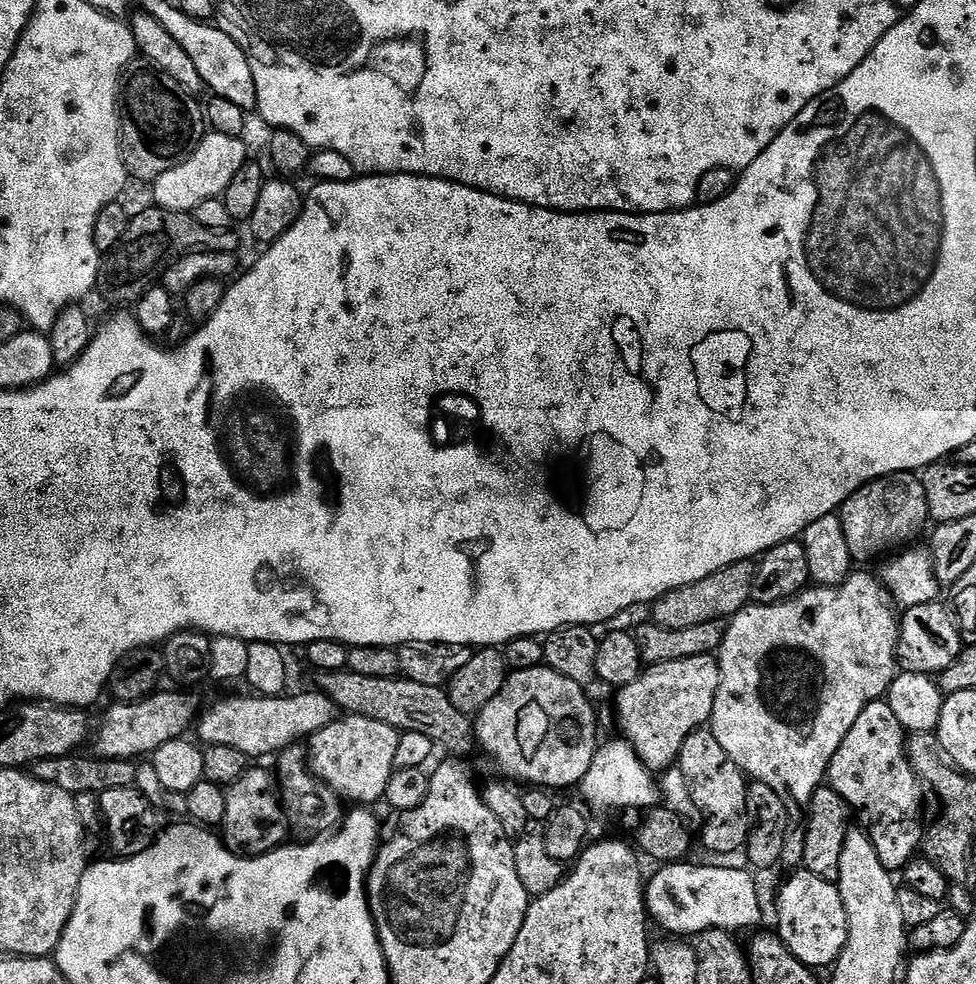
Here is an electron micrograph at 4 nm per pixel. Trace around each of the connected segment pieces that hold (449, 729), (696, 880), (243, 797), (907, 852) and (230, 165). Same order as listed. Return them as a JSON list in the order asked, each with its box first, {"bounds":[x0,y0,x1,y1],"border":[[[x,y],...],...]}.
[{"bounds":[317,669,477,758],"border":[[[348,669],[342,671],[321,672],[317,675],[317,689],[328,695],[336,703],[341,713],[362,718],[374,718],[374,722],[386,722],[386,726],[394,726],[397,732],[417,732],[424,734],[437,749],[445,748],[445,753],[456,758],[465,758],[477,747],[476,730],[473,717],[462,714],[462,710],[454,710],[447,691],[444,688],[423,685],[420,682],[408,680],[403,676],[394,679],[369,678],[362,674],[354,674]]]},{"bounds":[644,863,760,938],"border":[[[688,863],[657,867],[657,872],[647,877],[644,902],[648,905],[648,915],[655,927],[657,924],[665,928],[668,931],[665,933],[676,938],[695,938],[712,928],[741,934],[747,928],[757,927],[756,907],[760,904],[760,892],[752,881],[753,873],[747,867],[723,868],[720,864]]]},{"bounds":[218,767,286,856],"border":[[[249,767],[226,791],[226,818],[218,825],[224,847],[238,856],[261,856],[264,852],[272,851],[272,831],[286,820],[280,781],[276,779],[275,771],[271,767]]]},{"bounds":[826,698,922,873],"border":[[[881,698],[870,702],[866,710],[858,714],[858,722],[850,726],[850,734],[842,738],[842,746],[838,746],[838,754],[834,754],[830,762],[826,780],[844,800],[845,805],[851,809],[855,818],[857,816],[860,819],[859,827],[868,835],[874,850],[878,850],[878,858],[882,861],[882,866],[886,866],[889,872],[899,873],[904,863],[921,851],[920,784],[922,788],[922,780],[908,760],[905,728],[891,710],[887,699]]]},{"bounds":[151,131,249,213],"border":[[[209,131],[204,141],[174,170],[166,170],[151,185],[155,207],[165,208],[171,212],[195,213],[202,202],[223,197],[226,186],[230,186],[230,178],[238,174],[240,167],[249,159],[248,152],[244,149],[245,141],[239,136],[227,136]]]}]

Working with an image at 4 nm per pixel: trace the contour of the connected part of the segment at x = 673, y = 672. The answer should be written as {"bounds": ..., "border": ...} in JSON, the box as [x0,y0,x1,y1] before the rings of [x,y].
{"bounds":[616,655,720,774],"border":[[[715,655],[698,658],[678,658],[678,662],[649,664],[640,673],[640,677],[630,686],[619,689],[616,696],[616,720],[620,723],[623,739],[638,754],[638,758],[653,774],[663,773],[679,761],[682,742],[690,738],[692,732],[705,727],[712,719],[714,698],[718,694],[720,662]]]}

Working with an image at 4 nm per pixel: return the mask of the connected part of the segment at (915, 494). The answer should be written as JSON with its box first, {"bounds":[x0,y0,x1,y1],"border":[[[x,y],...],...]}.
{"bounds":[838,472,930,562],"border":[[[895,472],[864,484],[839,508],[838,515],[842,531],[846,533],[846,546],[850,546],[850,554],[856,562],[879,561],[885,554],[911,545],[915,541],[912,539],[930,524],[924,482],[916,472]]]}

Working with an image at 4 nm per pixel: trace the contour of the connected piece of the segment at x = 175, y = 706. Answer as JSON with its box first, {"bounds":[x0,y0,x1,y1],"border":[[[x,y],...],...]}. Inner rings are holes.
{"bounds":[94,690,198,761],"border":[[[157,690],[145,700],[139,700],[133,704],[122,704],[119,702],[109,703],[109,708],[105,710],[104,717],[100,720],[100,725],[95,725],[94,740],[96,736],[95,755],[102,758],[118,758],[119,760],[135,761],[136,756],[140,758],[151,757],[153,752],[158,750],[158,746],[166,746],[166,742],[174,742],[189,735],[188,731],[193,731],[194,725],[198,720],[198,707],[191,700],[189,693],[184,690],[172,690],[176,692],[164,692]]]}

